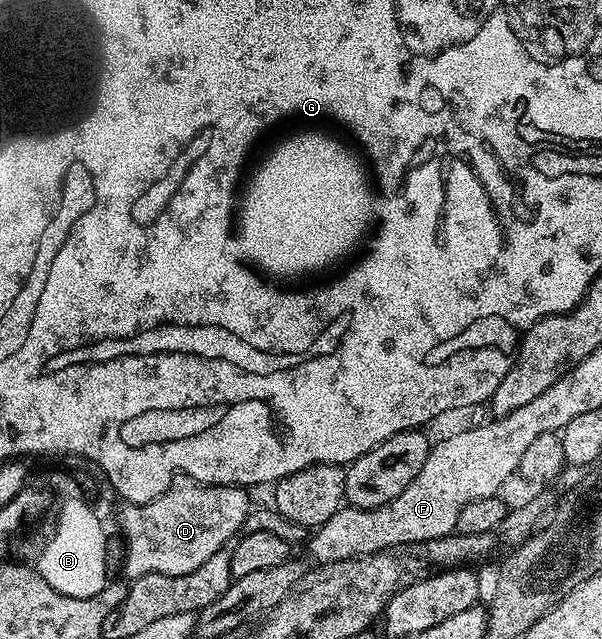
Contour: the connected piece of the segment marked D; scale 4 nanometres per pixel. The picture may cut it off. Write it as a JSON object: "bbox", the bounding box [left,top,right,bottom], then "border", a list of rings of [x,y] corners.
{"bbox":[123,484,252,579],"border":[[[175,484],[150,502],[123,505],[127,579],[145,574],[184,576],[200,568],[204,560],[223,550],[241,531],[244,520],[252,512],[250,498],[246,495],[249,493],[241,486],[185,485]]]}

